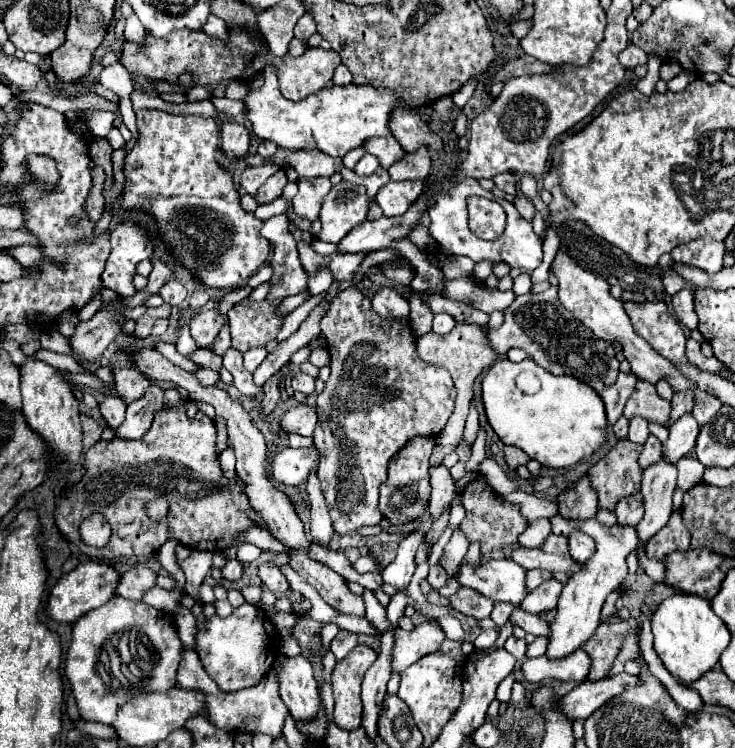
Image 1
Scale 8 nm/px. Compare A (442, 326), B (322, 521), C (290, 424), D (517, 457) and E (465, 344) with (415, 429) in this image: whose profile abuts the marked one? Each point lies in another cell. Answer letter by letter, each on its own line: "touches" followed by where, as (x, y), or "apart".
A: apart
B: touches (324, 500)
C: touches (316, 421)
D: apart
E: touches (451, 378)

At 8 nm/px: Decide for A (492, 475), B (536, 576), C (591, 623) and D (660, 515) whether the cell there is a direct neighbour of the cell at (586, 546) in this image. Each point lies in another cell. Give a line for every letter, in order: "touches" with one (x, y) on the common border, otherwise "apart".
A: apart
B: apart
C: touches (589, 536)
D: apart

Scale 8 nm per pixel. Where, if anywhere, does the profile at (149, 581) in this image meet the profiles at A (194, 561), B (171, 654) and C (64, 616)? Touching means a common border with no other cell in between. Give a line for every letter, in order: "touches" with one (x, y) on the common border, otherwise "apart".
A: apart
B: touches (125, 597)
C: touches (116, 584)

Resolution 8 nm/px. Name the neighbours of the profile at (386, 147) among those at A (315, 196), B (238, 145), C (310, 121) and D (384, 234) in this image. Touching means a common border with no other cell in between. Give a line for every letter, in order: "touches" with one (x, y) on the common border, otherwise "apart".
A: apart
B: apart
C: touches (374, 136)
D: apart

